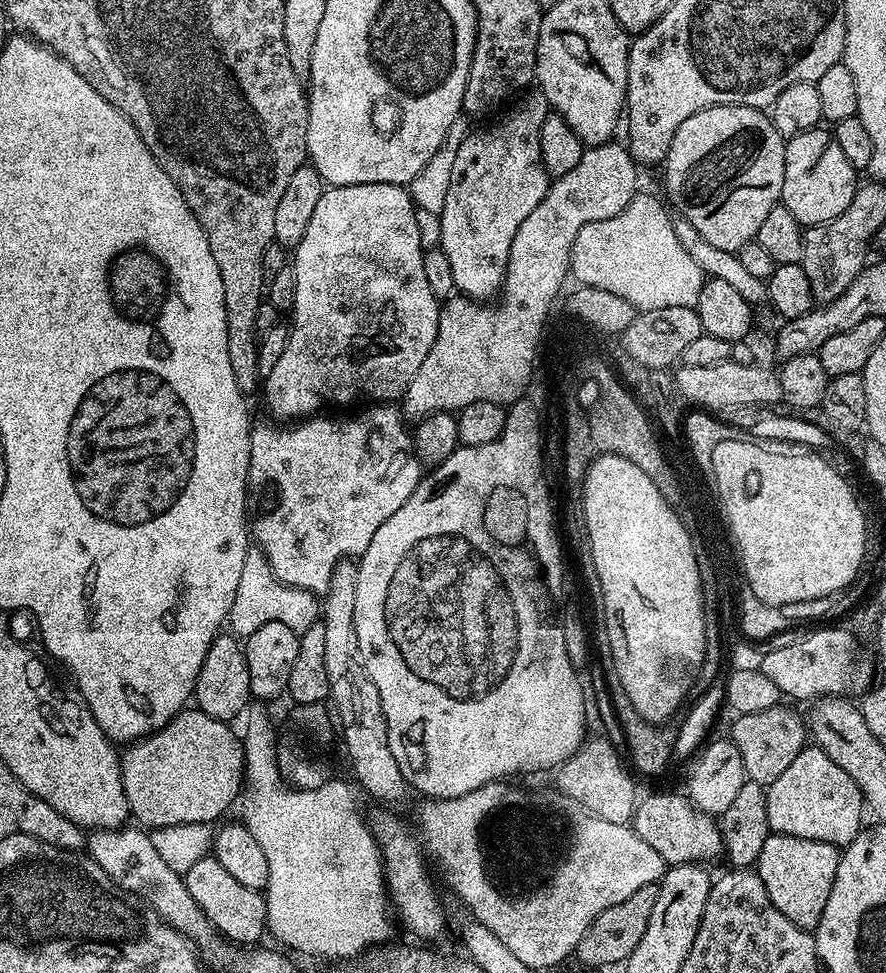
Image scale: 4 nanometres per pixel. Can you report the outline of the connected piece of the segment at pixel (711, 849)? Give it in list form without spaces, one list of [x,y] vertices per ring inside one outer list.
[[[656,792],[639,801],[630,821],[631,827],[658,854],[662,854],[665,865],[704,864],[719,857],[724,851],[724,843],[720,837],[719,823],[705,812],[698,811],[687,795],[675,796],[672,792]]]

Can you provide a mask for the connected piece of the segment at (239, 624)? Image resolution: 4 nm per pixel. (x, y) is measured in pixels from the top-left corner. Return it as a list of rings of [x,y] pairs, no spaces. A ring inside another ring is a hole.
[[[255,546],[249,547],[246,563],[242,565],[242,575],[238,581],[238,594],[234,594],[234,606],[230,606],[230,614],[226,621],[231,635],[247,638],[254,634],[254,630],[258,630],[258,626],[266,626],[266,622],[282,622],[282,626],[290,626],[290,630],[299,634],[317,623],[321,616],[321,601],[313,593],[286,586],[272,573],[260,549]]]

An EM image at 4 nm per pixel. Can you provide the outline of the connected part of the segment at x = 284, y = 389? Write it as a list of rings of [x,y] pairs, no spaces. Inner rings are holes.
[[[359,184],[358,186],[325,187],[322,198],[318,198],[318,206],[314,206],[314,215],[310,217],[310,226],[306,230],[302,242],[294,250],[296,261],[291,265],[296,275],[294,286],[294,302],[290,313],[289,342],[282,353],[282,358],[275,363],[274,370],[262,380],[264,400],[280,422],[295,422],[321,411],[323,400],[337,400],[344,404],[347,400],[356,400],[359,396],[369,396],[372,402],[396,402],[403,397],[410,386],[410,378],[418,374],[418,366],[430,354],[430,346],[434,346],[434,338],[438,338],[438,322],[440,321],[441,301],[436,299],[434,290],[430,290],[430,282],[426,282],[426,273],[422,271],[422,258],[425,250],[419,242],[418,225],[415,222],[417,207],[412,197],[398,184]]]

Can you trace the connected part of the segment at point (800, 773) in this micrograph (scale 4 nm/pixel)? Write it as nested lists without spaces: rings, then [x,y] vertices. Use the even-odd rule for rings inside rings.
[[[806,746],[790,762],[790,766],[781,774],[779,778],[774,778],[774,782],[767,785],[768,794],[768,826],[773,833],[781,836],[793,836],[794,838],[810,838],[814,842],[826,842],[843,846],[855,838],[861,830],[862,821],[866,816],[866,805],[854,778],[842,770],[842,766],[837,766],[835,762],[830,762],[830,758],[823,750],[815,746]]]

